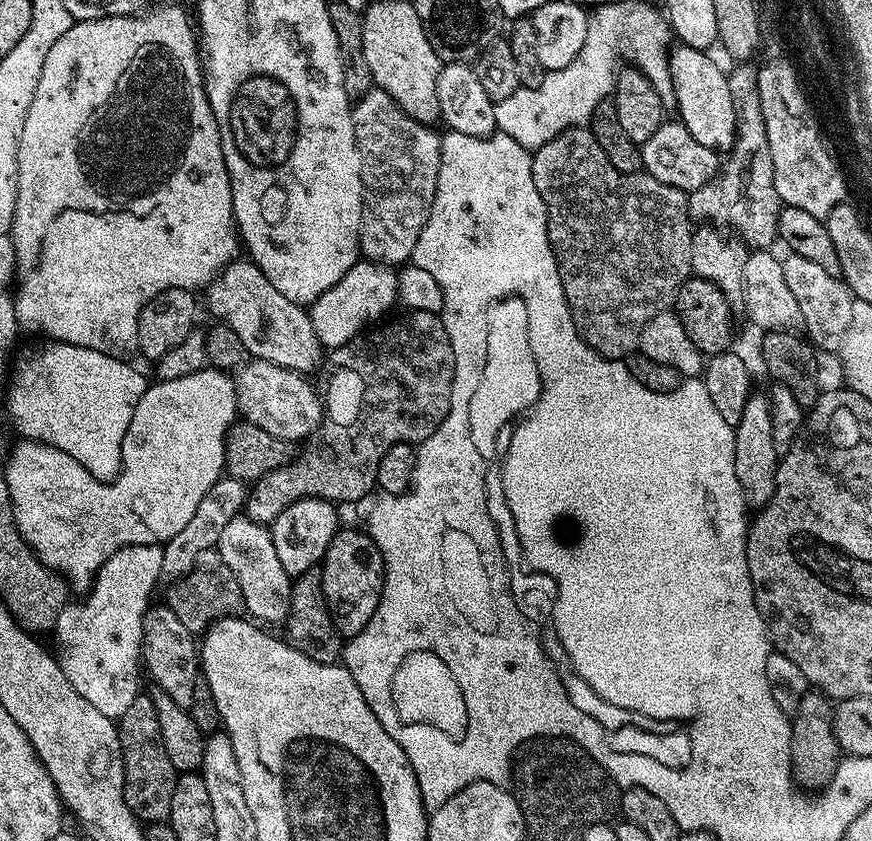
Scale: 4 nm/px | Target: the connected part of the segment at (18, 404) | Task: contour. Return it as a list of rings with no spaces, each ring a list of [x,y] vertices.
[[[55,342],[45,343],[45,348],[41,352],[24,352],[11,365],[12,381],[8,384],[8,412],[12,415],[12,424],[21,433],[21,437],[30,440],[41,440],[43,444],[53,444],[58,450],[62,450],[66,454],[70,454],[70,458],[74,458],[74,462],[78,462],[86,470],[90,470],[90,474],[99,480],[115,481],[122,472],[122,461],[124,459],[124,442],[128,439],[132,424],[132,404],[133,408],[139,405],[142,394],[148,388],[149,381],[144,380],[144,376],[132,364],[127,364],[127,359],[111,356],[110,354],[102,354],[98,350],[90,350],[86,346],[74,346],[73,344],[58,344]]]

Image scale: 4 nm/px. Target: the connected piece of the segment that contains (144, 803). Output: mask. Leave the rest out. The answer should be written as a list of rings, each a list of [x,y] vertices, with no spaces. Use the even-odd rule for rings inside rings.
[[[151,695],[137,696],[134,706],[118,721],[120,745],[124,755],[124,797],[133,816],[141,822],[164,822],[170,814],[170,798],[178,775],[162,746],[162,730],[158,730],[158,710]]]

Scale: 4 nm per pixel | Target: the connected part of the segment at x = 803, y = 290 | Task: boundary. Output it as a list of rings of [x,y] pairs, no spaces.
[[[788,254],[783,257],[782,263],[786,274],[786,286],[790,286],[794,299],[798,301],[798,306],[802,310],[804,319],[802,328],[807,339],[821,353],[835,353],[842,344],[843,336],[850,324],[851,306],[854,299],[852,293],[849,292],[840,276],[826,274],[826,270],[810,262],[810,258]]]

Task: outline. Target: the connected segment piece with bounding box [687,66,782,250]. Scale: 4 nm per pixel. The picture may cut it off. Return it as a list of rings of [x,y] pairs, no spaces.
[[[752,66],[737,67],[740,69],[728,77],[736,115],[736,141],[732,143],[727,153],[728,160],[726,156],[722,170],[717,172],[716,177],[706,186],[687,193],[688,215],[696,222],[727,226],[749,249],[768,250],[778,240],[778,214],[782,201],[778,198],[778,190],[774,190],[774,166],[766,138],[766,124],[762,118],[762,102],[758,98],[757,69],[748,67]]]

